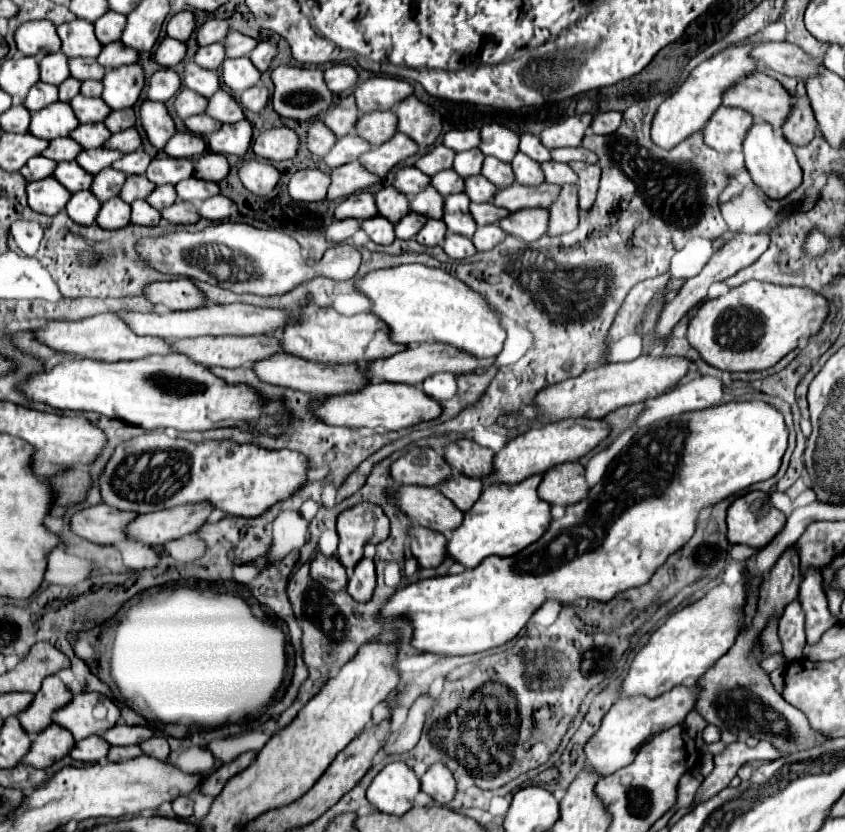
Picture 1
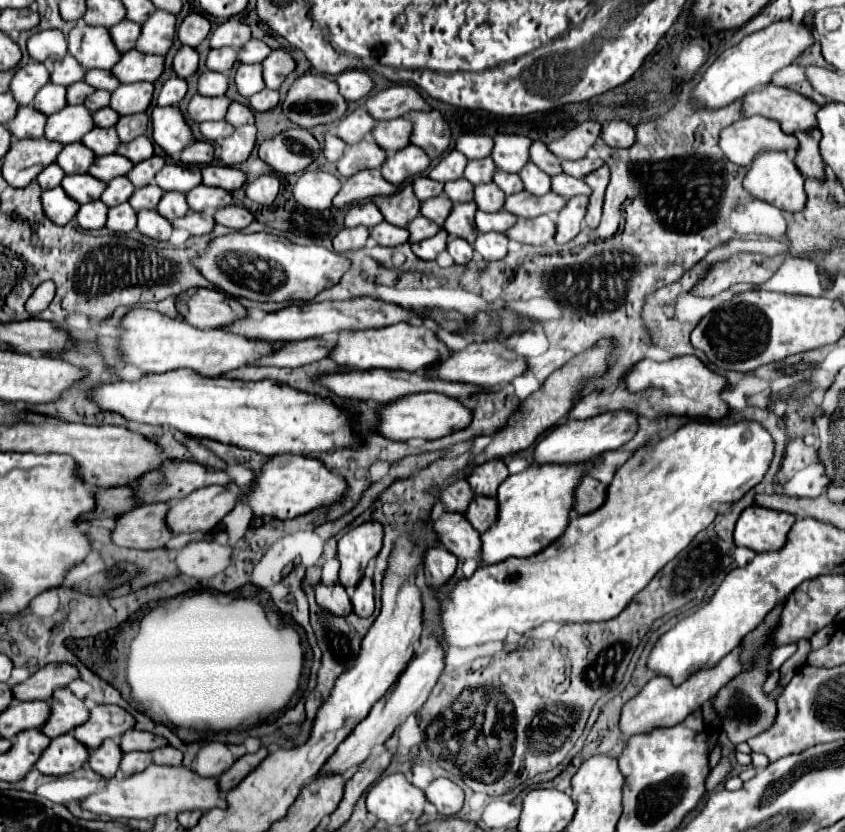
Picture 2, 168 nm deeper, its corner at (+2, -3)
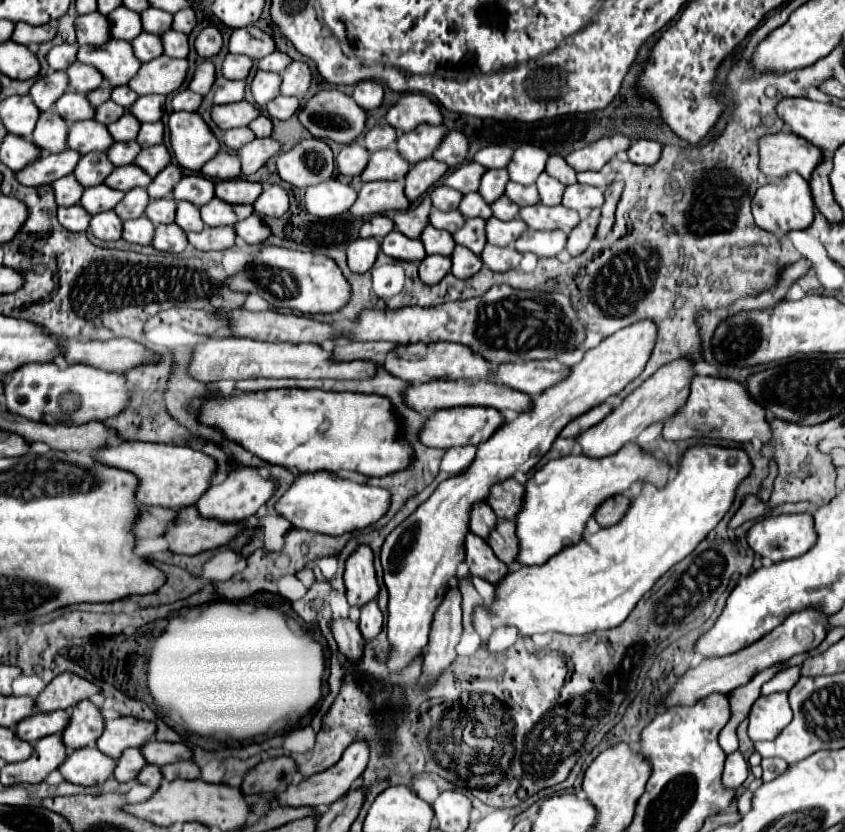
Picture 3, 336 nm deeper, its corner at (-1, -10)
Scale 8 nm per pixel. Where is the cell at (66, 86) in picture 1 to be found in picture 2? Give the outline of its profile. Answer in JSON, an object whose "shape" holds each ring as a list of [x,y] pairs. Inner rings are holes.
{"shape":[[[78,81],[66,89],[66,101],[68,101],[68,105],[78,105],[78,103],[84,103],[84,99],[90,93],[94,93],[94,87],[86,85],[84,81]]]}

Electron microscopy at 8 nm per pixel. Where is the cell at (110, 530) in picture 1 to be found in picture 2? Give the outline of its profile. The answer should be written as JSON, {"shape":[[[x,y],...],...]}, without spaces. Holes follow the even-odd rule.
{"shape":[[[166,503],[156,505],[138,505],[120,517],[112,531],[112,541],[128,549],[158,549],[164,547],[172,533],[164,523],[168,511]]]}

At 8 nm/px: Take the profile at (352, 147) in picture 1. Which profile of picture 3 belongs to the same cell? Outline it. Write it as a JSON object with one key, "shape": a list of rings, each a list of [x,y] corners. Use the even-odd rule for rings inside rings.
{"shape":[[[385,148],[379,152],[371,154],[371,160],[367,168],[361,174],[361,180],[403,180],[407,176],[407,168],[411,164],[395,150],[395,148]]]}

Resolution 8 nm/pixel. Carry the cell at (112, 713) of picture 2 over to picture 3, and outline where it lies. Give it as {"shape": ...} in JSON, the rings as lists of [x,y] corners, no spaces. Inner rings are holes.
{"shape":[[[131,716],[107,720],[105,730],[97,740],[97,748],[103,754],[119,760],[123,750],[141,748],[143,744],[147,744],[155,736],[155,732],[157,732],[157,726],[153,722],[137,720]]]}

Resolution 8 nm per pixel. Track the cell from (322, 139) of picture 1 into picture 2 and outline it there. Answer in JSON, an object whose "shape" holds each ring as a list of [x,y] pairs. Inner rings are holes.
{"shape":[[[326,133],[326,135],[324,135],[322,155],[324,155],[328,161],[338,161],[340,155],[344,153],[344,149],[346,149],[346,143],[344,143],[340,137],[336,137],[336,135],[332,135],[332,133]]]}

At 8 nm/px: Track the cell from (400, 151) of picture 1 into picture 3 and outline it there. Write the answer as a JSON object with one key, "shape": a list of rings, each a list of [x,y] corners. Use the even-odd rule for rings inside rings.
{"shape":[[[427,158],[427,160],[411,166],[409,174],[405,176],[405,196],[411,202],[415,202],[429,188],[433,188],[447,174],[447,170],[449,170],[449,166],[435,158]]]}

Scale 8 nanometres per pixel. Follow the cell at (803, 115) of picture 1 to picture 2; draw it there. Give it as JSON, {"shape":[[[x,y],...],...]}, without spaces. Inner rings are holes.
{"shape":[[[810,129],[810,131],[796,131],[794,137],[800,141],[800,149],[794,153],[794,163],[800,169],[804,177],[824,177],[824,163],[818,151],[820,143],[820,131]]]}

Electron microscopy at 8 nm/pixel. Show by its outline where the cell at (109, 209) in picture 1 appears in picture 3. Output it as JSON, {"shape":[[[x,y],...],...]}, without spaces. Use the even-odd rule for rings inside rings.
{"shape":[[[137,218],[137,220],[127,220],[123,222],[123,240],[131,244],[141,244],[141,246],[151,246],[155,234],[155,226],[151,220]]]}

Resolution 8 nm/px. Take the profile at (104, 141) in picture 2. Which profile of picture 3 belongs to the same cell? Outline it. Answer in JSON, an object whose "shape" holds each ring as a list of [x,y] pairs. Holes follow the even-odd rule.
{"shape":[[[115,142],[107,150],[107,156],[115,166],[123,166],[123,164],[133,164],[139,152],[141,152],[141,146],[137,142]]]}

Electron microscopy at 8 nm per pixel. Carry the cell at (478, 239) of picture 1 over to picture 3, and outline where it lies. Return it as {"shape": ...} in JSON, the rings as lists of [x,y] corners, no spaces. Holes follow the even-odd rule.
{"shape":[[[487,244],[483,254],[481,254],[481,260],[487,268],[491,268],[493,272],[507,272],[511,268],[517,268],[519,262],[521,262],[521,254],[513,248],[513,246],[507,246],[507,248],[499,248],[499,246],[491,246]]]}

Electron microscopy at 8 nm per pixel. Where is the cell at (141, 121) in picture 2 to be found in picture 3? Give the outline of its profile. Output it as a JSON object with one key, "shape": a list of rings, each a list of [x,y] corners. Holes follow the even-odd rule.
{"shape":[[[163,122],[143,124],[139,130],[139,136],[137,136],[137,142],[141,144],[141,148],[147,148],[147,146],[161,144],[163,136],[165,136],[165,124]]]}

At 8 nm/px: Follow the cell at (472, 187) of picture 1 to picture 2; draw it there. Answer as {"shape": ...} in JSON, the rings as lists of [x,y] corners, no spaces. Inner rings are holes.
{"shape":[[[480,183],[474,187],[474,201],[482,211],[500,211],[504,205],[504,197],[506,195],[494,183]]]}

